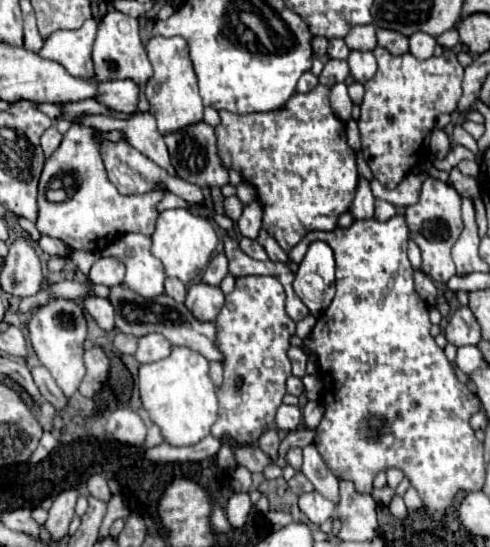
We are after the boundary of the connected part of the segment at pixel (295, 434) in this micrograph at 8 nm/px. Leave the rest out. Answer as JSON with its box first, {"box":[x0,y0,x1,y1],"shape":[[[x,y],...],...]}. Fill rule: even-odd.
{"box":[277,429,315,465],"shape":[[[297,429],[297,431],[289,431],[287,437],[281,441],[281,447],[279,447],[279,461],[277,465],[285,465],[283,461],[283,455],[289,447],[305,447],[309,443],[315,441],[315,431],[311,429]]]}

